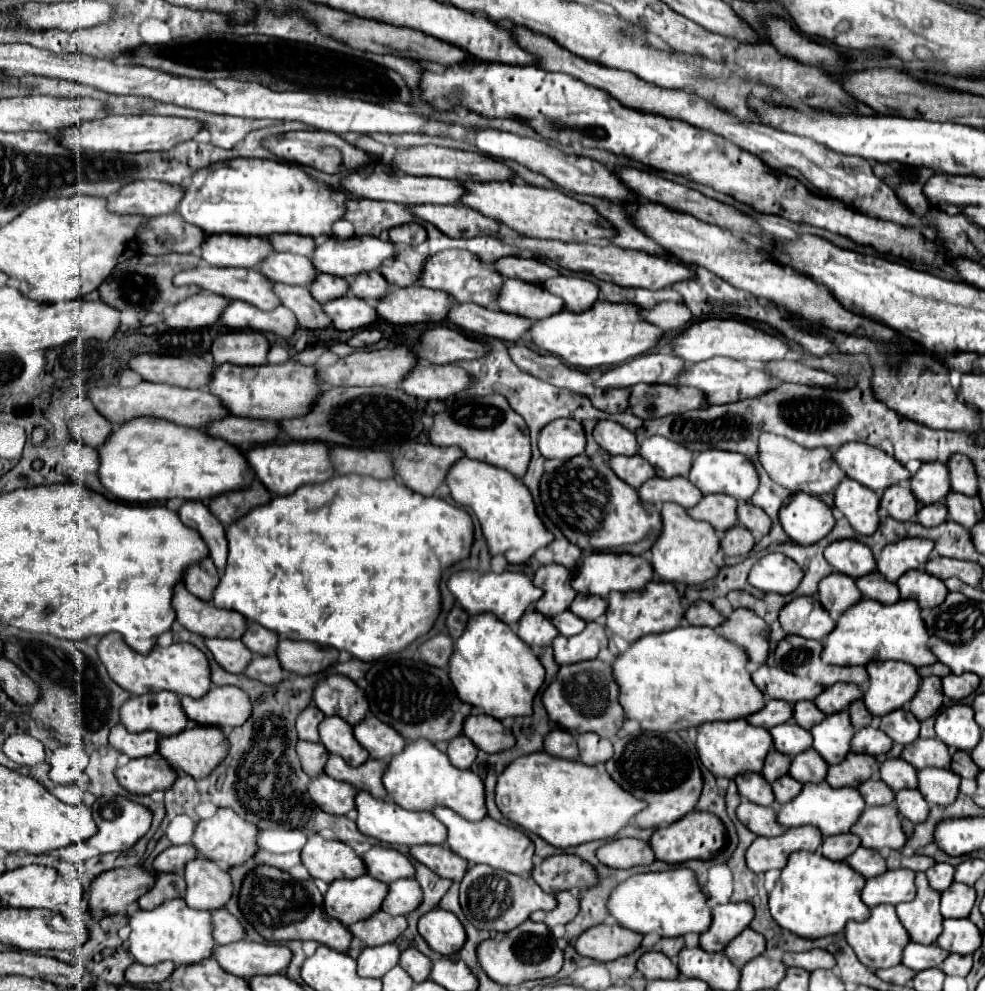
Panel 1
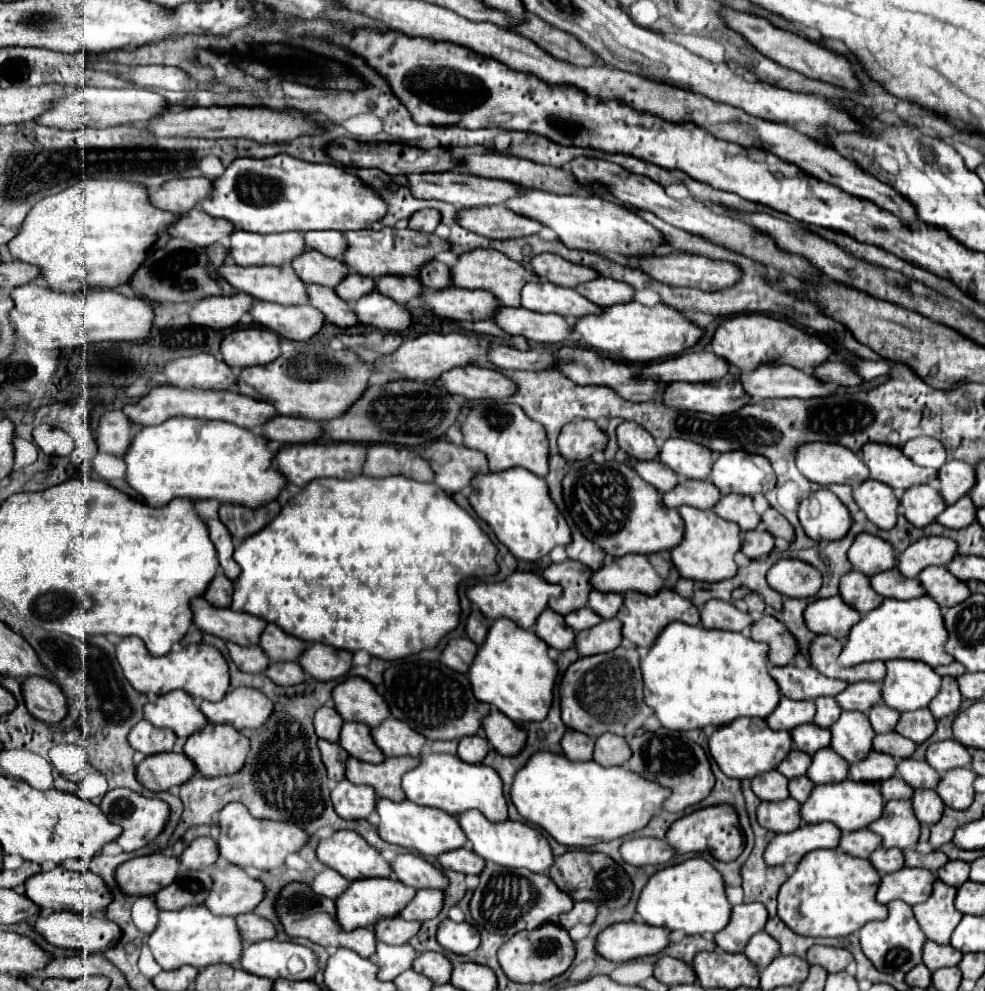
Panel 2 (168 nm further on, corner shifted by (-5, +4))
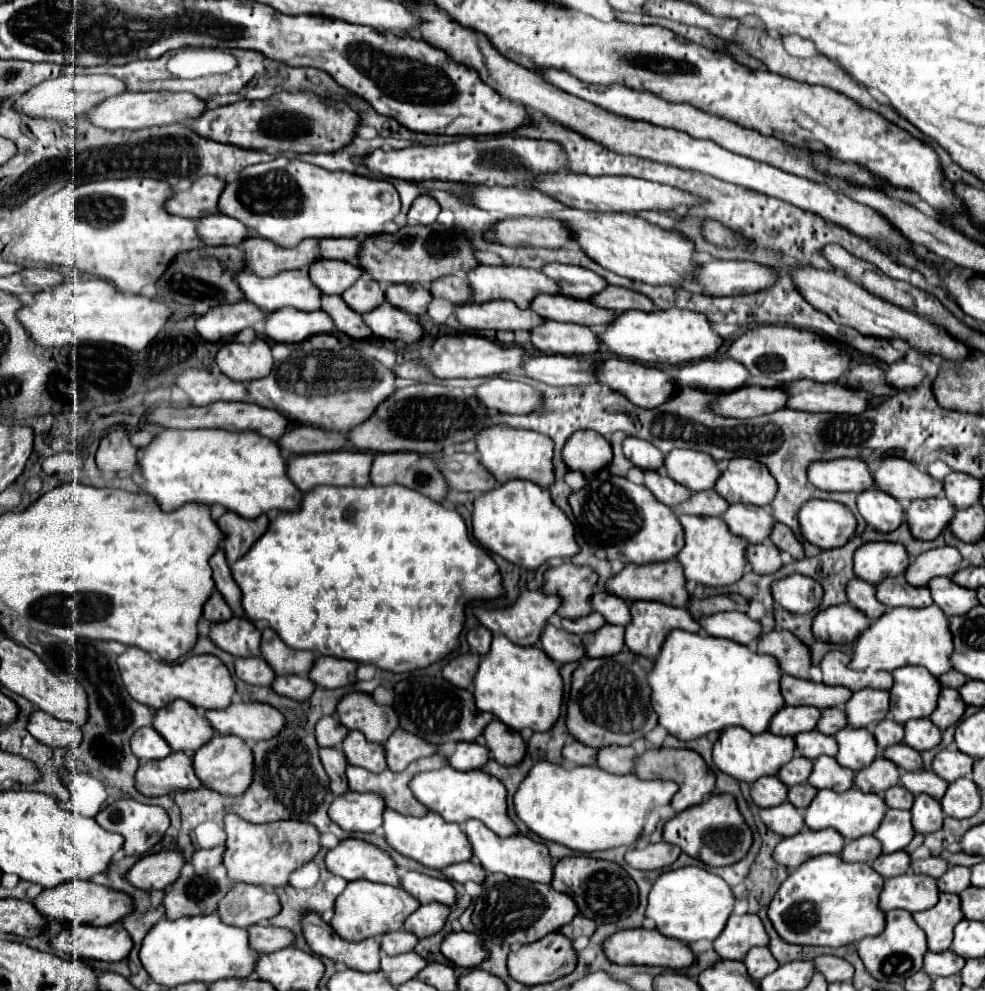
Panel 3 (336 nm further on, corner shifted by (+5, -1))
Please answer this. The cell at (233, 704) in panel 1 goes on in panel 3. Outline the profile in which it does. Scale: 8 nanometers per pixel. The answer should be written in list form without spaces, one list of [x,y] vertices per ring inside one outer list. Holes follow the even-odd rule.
[[[233,703],[227,709],[205,711],[219,735],[237,735],[245,741],[273,739],[285,727],[285,715],[267,703]]]

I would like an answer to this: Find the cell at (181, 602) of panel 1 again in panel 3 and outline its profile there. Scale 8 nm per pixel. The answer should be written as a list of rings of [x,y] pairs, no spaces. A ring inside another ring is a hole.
[[[245,617],[211,623],[209,637],[217,647],[235,657],[261,657],[261,631]]]

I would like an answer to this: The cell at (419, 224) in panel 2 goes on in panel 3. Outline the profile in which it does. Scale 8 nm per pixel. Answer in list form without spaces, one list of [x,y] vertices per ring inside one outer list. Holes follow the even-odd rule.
[[[421,195],[415,199],[415,203],[411,205],[409,211],[409,221],[411,223],[421,223],[421,225],[431,225],[437,219],[437,213],[441,211],[439,203],[429,197],[429,195]]]

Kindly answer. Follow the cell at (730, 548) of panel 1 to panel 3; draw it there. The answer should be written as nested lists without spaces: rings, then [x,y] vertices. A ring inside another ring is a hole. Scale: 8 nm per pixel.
[[[773,543],[749,545],[747,555],[749,555],[749,563],[751,563],[753,571],[759,573],[759,575],[777,573],[777,571],[783,567],[781,551],[777,551],[777,547],[775,547]]]

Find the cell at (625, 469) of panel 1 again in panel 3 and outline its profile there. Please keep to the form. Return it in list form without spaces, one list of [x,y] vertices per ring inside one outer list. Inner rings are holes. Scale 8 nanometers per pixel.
[[[645,471],[645,485],[657,497],[657,501],[669,507],[677,507],[677,503],[683,503],[691,495],[687,487],[681,487],[679,483],[675,483],[663,473],[659,475],[657,471]]]

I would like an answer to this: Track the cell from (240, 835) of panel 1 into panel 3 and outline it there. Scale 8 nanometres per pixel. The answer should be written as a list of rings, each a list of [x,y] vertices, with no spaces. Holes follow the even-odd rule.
[[[233,813],[225,815],[227,851],[223,865],[229,877],[237,883],[251,883],[261,887],[285,887],[289,885],[289,875],[301,865],[309,863],[321,849],[319,831],[311,823],[301,823],[295,819],[273,821],[267,825],[253,825]]]

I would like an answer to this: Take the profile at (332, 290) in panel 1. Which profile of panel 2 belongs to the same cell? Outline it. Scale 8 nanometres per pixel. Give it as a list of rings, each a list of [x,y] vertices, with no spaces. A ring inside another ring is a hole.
[[[347,272],[343,282],[339,282],[339,286],[335,286],[335,294],[339,294],[339,298],[343,298],[347,302],[355,302],[363,294],[369,294],[373,290],[375,290],[375,282],[367,276],[359,276],[355,272]]]

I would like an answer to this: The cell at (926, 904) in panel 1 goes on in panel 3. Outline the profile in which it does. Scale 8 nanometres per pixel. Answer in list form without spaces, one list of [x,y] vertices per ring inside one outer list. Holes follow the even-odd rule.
[[[939,895],[939,903],[927,911],[913,913],[917,925],[927,933],[929,951],[941,953],[951,947],[953,929],[965,917],[961,911],[959,895]]]

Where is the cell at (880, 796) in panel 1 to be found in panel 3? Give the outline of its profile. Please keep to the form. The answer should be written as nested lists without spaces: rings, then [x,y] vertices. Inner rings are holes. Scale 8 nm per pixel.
[[[895,785],[895,787],[887,789],[887,793],[885,793],[885,803],[893,809],[907,809],[909,811],[913,807],[913,799],[915,799],[915,795],[901,785]]]

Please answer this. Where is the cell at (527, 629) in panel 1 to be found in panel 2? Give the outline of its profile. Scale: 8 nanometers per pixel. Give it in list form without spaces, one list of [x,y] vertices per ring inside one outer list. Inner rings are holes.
[[[545,608],[541,612],[541,616],[537,618],[535,622],[535,628],[533,632],[551,648],[555,650],[565,650],[565,648],[571,648],[573,642],[575,642],[575,634],[573,630],[565,624],[563,616],[561,614],[555,614],[553,610]]]

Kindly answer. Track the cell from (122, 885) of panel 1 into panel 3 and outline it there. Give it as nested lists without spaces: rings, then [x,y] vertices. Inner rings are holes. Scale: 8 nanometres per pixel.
[[[161,851],[137,861],[125,875],[139,889],[167,889],[173,885],[185,865],[181,851]]]

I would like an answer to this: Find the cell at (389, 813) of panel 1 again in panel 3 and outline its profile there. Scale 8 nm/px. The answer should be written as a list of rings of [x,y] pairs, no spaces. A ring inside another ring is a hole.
[[[385,809],[383,815],[385,823],[385,839],[387,843],[399,851],[405,857],[411,857],[431,869],[445,869],[453,863],[461,863],[461,861],[469,861],[473,857],[473,849],[469,847],[469,839],[463,833],[461,825],[453,825],[447,823],[445,819],[441,819],[437,813],[427,813],[425,817],[405,817],[393,809]]]

